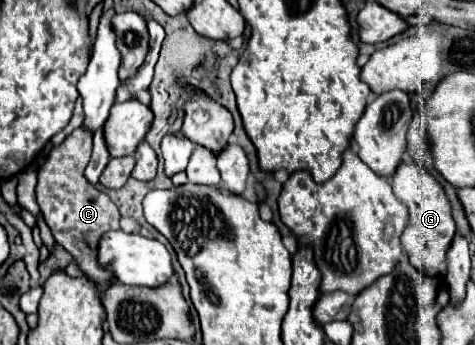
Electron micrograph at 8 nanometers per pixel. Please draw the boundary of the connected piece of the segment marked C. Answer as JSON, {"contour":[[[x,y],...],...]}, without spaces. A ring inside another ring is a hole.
{"contour":[[[75,129],[61,145],[53,147],[47,155],[47,161],[39,167],[39,181],[37,181],[37,203],[45,215],[45,223],[53,231],[53,237],[59,245],[63,245],[83,269],[87,277],[99,281],[101,285],[117,283],[111,277],[111,269],[103,269],[99,263],[99,237],[111,229],[121,229],[119,225],[119,209],[109,201],[109,197],[99,191],[95,185],[87,181],[85,167],[91,157],[91,131],[89,129]]]}

